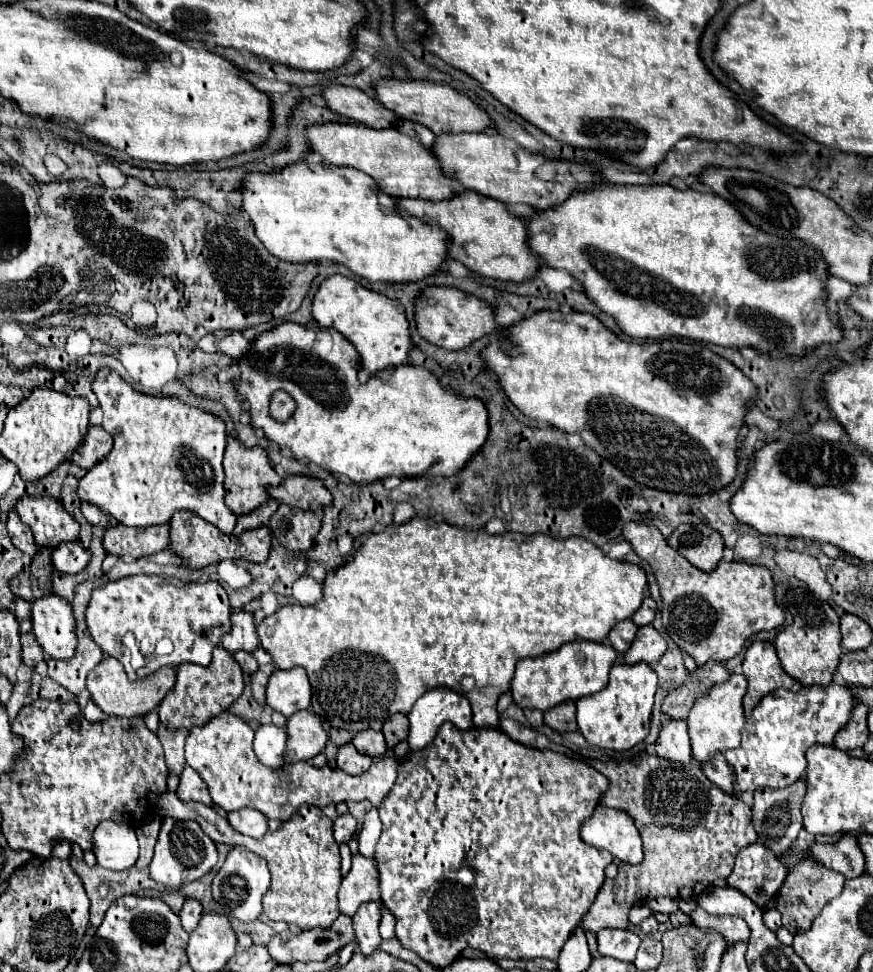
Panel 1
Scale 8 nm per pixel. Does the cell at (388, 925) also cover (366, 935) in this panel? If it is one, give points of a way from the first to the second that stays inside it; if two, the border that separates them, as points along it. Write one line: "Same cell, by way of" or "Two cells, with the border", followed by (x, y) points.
Two cells, with the border (381, 903), (380, 910), (382, 915), (379, 925), (382, 940)

